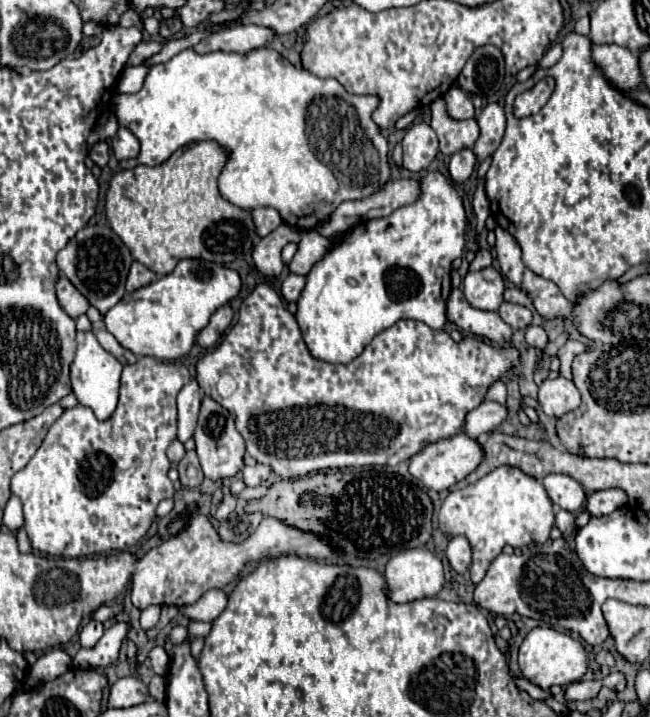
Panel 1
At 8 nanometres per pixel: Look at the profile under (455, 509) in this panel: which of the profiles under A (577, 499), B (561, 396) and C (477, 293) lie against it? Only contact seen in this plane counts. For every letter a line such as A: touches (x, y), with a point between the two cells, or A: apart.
A: touches (548, 495)
B: apart
C: apart

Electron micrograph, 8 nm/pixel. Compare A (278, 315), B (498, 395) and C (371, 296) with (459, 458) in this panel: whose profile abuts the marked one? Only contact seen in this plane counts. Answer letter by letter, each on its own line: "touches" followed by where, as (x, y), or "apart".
A: touches (431, 442)
B: apart
C: apart

